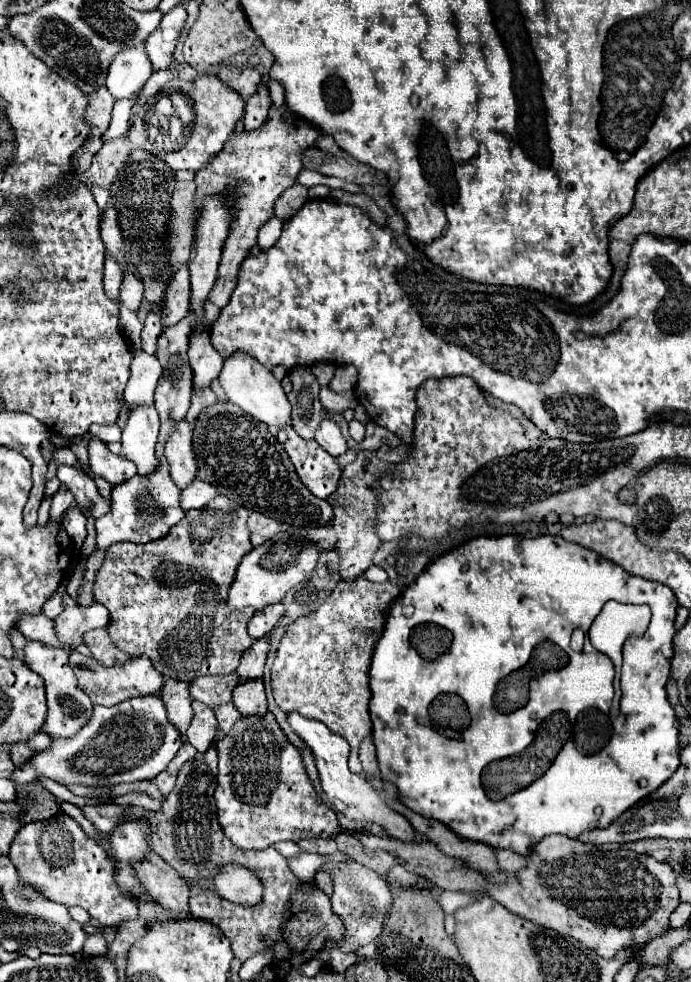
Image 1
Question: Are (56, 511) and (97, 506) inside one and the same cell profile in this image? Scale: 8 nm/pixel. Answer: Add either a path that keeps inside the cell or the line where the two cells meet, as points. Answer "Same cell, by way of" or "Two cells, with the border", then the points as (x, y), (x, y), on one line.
Two cells, with the border (62, 484), (65, 484), (71, 490), (71, 493), (73, 493), (74, 495), (74, 502)

